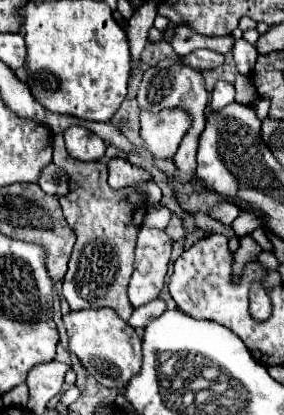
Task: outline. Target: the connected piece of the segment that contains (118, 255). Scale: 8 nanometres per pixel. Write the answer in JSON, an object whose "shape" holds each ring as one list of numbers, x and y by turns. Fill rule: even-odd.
{"shape":[[55,135,53,163,67,171,79,187,59,199,63,215,77,235,69,257,69,269,63,277,63,295,73,311,111,307,123,321,129,321,133,307,127,301,127,285,133,273,135,241,143,217,147,213,145,193,135,187,111,189,107,183,107,167,101,161,83,163,65,151,63,135]]}

